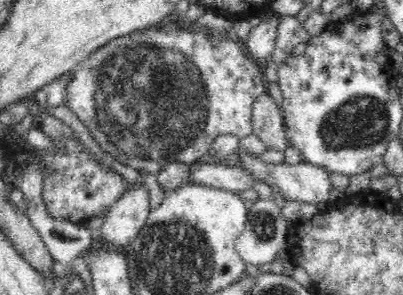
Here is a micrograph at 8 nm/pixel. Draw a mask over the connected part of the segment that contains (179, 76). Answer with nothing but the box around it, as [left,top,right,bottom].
[64,19,267,174]

